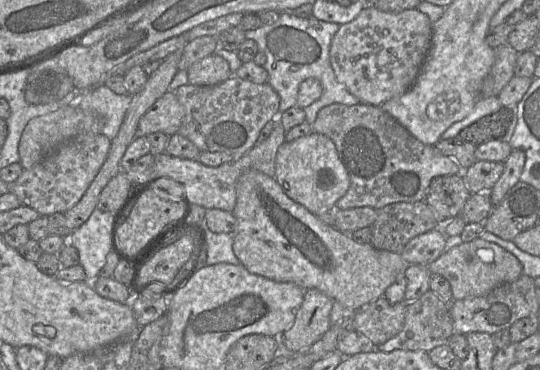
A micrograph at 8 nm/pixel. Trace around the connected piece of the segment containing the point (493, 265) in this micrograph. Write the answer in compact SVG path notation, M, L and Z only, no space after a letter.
M480 238L465 243L458 242L457 240L454 243L450 242L444 253L434 262L421 266L427 266L432 275L440 275L450 283L454 300L482 296L501 284L517 280L523 274L522 265L513 254L494 243Z

